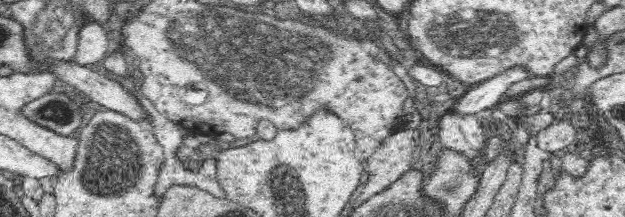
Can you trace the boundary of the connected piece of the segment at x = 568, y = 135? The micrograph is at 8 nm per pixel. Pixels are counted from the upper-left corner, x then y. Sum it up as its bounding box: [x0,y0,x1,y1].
[537,116,577,153]

